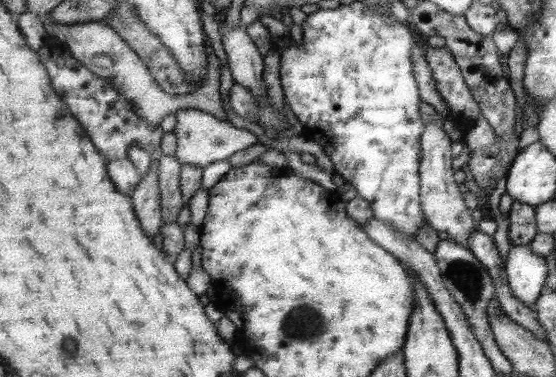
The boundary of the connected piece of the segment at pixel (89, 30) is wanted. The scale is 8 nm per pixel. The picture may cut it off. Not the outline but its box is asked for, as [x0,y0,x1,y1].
[51,22,227,126]

